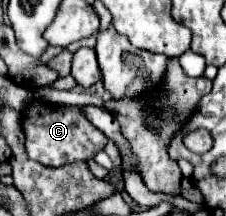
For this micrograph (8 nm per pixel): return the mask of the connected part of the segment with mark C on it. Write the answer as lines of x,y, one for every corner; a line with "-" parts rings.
33,97
27,109
23,111
21,125
27,137
25,139
27,157
33,161
39,161
41,165
49,165
49,167
59,167
71,161
93,159
107,143
107,137
95,125
91,125
85,117
81,117
77,107
63,105
61,109
57,109
57,105
49,105
37,97

